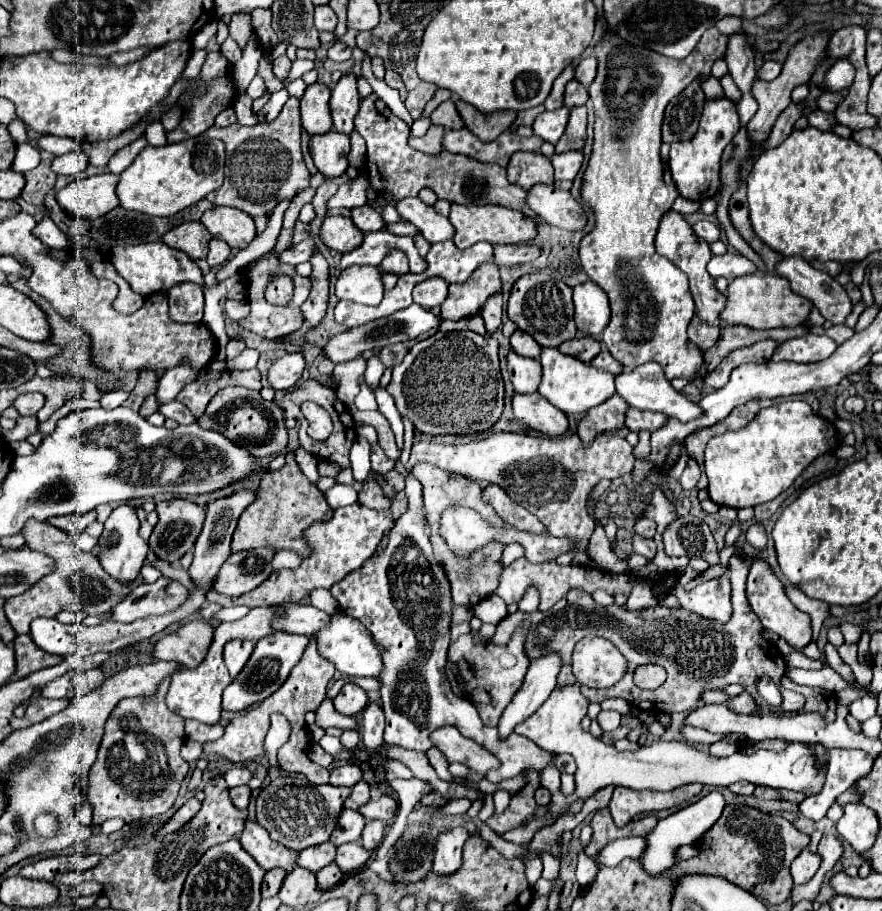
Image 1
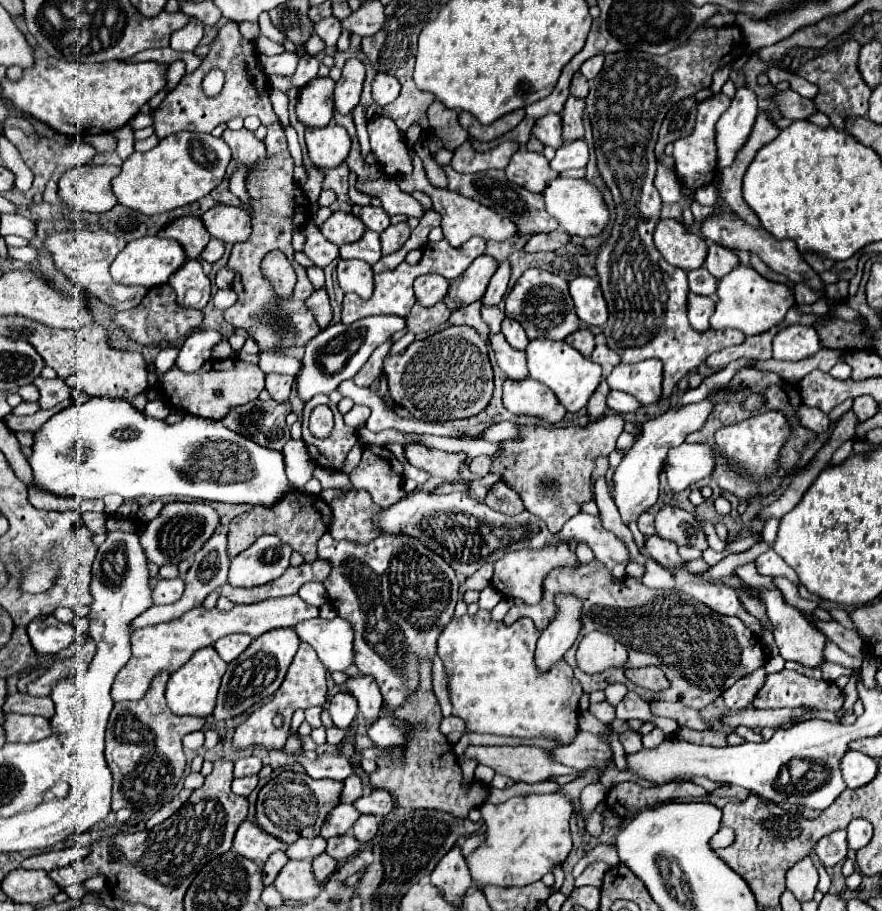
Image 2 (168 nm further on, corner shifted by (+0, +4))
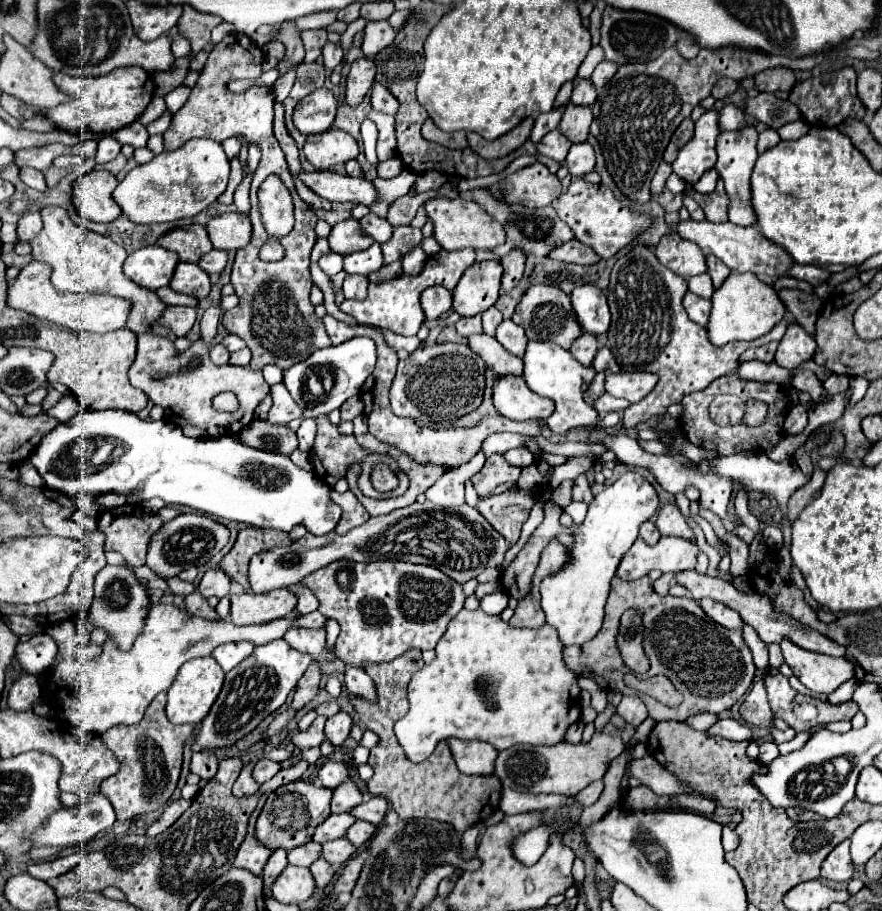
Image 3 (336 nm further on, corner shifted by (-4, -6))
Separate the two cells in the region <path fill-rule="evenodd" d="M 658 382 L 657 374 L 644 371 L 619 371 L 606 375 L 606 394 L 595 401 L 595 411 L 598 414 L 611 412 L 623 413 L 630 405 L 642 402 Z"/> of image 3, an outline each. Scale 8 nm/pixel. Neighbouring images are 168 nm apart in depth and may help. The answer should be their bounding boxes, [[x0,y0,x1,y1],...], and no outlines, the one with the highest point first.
[[606,371,658,405],[595,394,630,414]]

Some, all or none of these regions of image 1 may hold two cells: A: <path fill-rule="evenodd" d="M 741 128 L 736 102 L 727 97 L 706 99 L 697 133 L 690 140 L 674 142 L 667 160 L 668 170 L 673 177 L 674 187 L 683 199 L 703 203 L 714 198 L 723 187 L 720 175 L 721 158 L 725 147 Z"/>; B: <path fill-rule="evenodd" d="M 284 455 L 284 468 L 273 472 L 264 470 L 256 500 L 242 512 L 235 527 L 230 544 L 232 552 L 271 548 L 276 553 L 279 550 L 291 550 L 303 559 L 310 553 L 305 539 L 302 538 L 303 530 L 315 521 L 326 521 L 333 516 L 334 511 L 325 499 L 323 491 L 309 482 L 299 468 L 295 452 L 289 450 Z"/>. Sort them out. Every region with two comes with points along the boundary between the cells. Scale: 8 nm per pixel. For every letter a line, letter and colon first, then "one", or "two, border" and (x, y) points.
A: one
B: one

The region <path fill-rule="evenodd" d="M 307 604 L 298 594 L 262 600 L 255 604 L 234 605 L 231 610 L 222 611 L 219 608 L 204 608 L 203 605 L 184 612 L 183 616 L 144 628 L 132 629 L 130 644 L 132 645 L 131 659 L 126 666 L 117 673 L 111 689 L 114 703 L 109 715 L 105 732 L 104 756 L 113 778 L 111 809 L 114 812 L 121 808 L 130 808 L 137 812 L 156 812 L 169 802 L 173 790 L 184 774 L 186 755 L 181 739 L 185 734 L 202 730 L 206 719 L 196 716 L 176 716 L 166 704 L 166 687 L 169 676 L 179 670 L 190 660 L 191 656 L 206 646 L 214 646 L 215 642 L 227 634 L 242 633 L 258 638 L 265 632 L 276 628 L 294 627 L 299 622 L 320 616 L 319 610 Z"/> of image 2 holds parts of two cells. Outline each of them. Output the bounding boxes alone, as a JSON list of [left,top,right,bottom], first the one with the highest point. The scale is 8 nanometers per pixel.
[[111,594,320,703],[104,671,206,814]]

